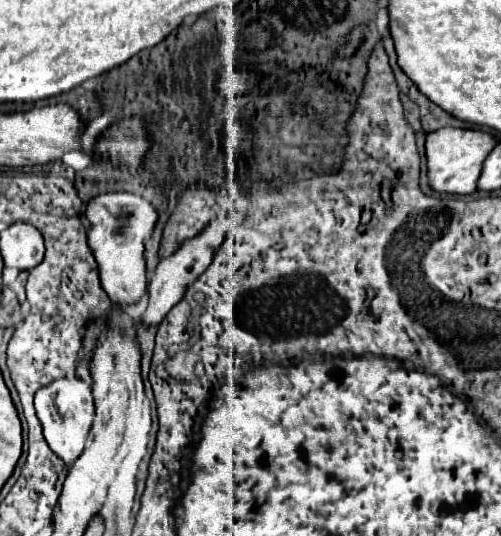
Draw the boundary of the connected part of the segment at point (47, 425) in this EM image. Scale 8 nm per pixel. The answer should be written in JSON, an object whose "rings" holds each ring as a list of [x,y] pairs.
{"rings":[[[60,378],[56,382],[50,382],[48,386],[40,388],[34,396],[34,406],[36,406],[36,414],[38,420],[42,424],[44,430],[44,438],[50,446],[50,450],[66,462],[66,466],[72,466],[72,462],[82,454],[84,444],[86,444],[86,430],[78,428],[78,404],[80,402],[88,402],[88,418],[94,420],[94,404],[92,404],[92,394],[90,398],[78,398],[78,394],[90,394],[90,388],[86,386],[82,392],[78,392],[78,378]]]}

